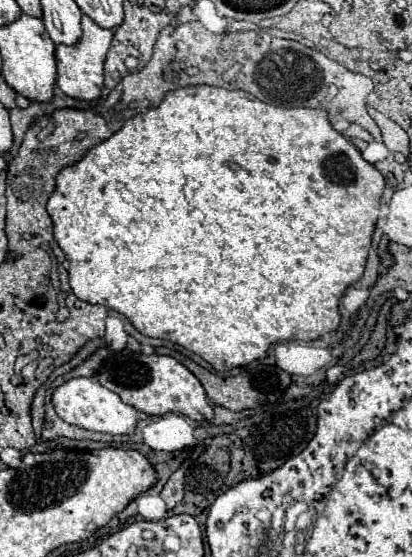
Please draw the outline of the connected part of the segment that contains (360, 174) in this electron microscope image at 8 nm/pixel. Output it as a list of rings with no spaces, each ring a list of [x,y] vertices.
[[[200,85],[200,87],[182,87],[182,89],[176,89],[176,91],[168,91],[164,101],[154,107],[154,109],[148,109],[146,113],[140,113],[132,119],[128,119],[124,123],[124,127],[114,133],[110,139],[94,145],[88,155],[76,163],[76,165],[70,165],[66,169],[62,169],[58,173],[58,179],[56,179],[56,189],[52,193],[52,197],[48,199],[48,213],[54,221],[54,237],[60,245],[60,249],[66,253],[68,261],[70,261],[70,287],[74,291],[74,295],[82,301],[88,301],[88,303],[96,303],[96,305],[104,305],[108,309],[114,309],[118,311],[120,315],[128,317],[130,323],[146,337],[156,337],[156,339],[166,339],[166,341],[172,341],[172,343],[178,343],[180,347],[200,355],[204,361],[208,361],[216,371],[228,371],[228,369],[234,369],[234,367],[244,367],[244,365],[250,365],[252,361],[256,359],[264,359],[268,355],[268,349],[270,345],[278,343],[278,341],[314,341],[318,339],[320,335],[324,333],[334,333],[340,325],[340,311],[338,311],[338,305],[340,305],[340,299],[344,295],[344,291],[354,285],[356,281],[362,279],[364,275],[364,267],[366,267],[366,259],[368,259],[368,249],[370,249],[370,243],[372,243],[372,233],[374,233],[374,225],[376,225],[376,219],[378,219],[378,207],[380,207],[380,195],[384,191],[384,177],[382,173],[370,165],[362,155],[360,151],[344,137],[340,135],[328,121],[328,113],[322,111],[322,109],[286,109],[286,107],[276,107],[276,105],[268,105],[268,103],[262,103],[258,101],[254,95],[246,93],[246,91],[240,91],[240,89],[220,89],[220,87],[208,87],[208,85]]]

